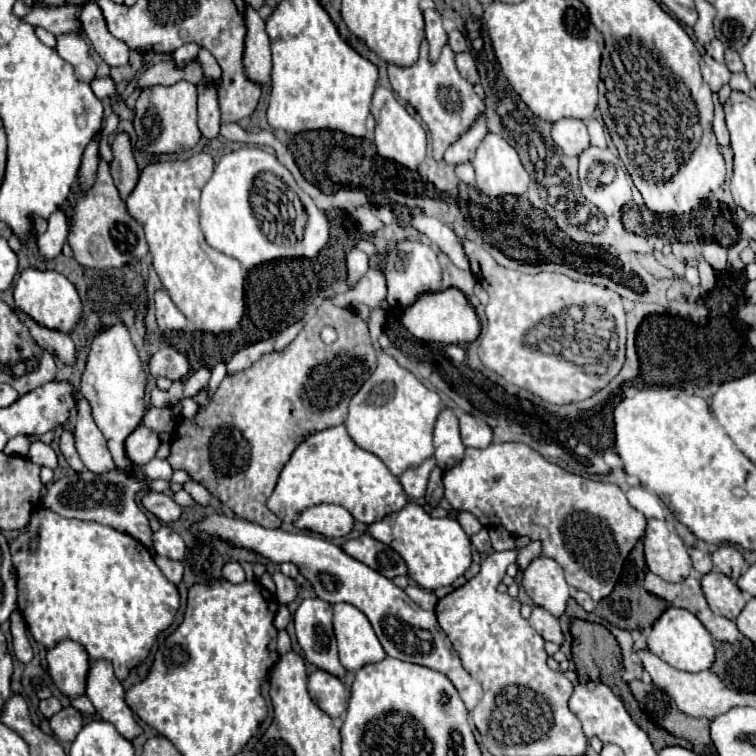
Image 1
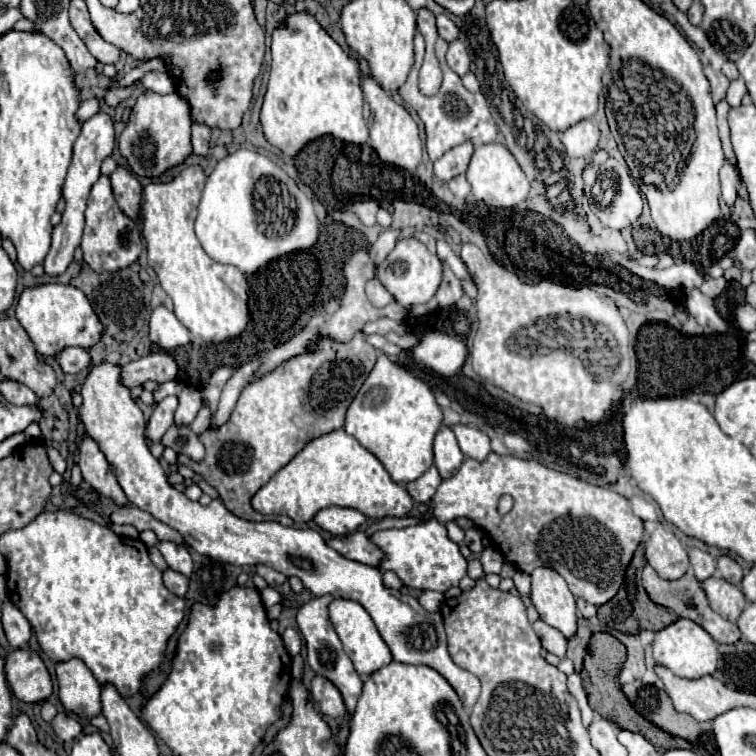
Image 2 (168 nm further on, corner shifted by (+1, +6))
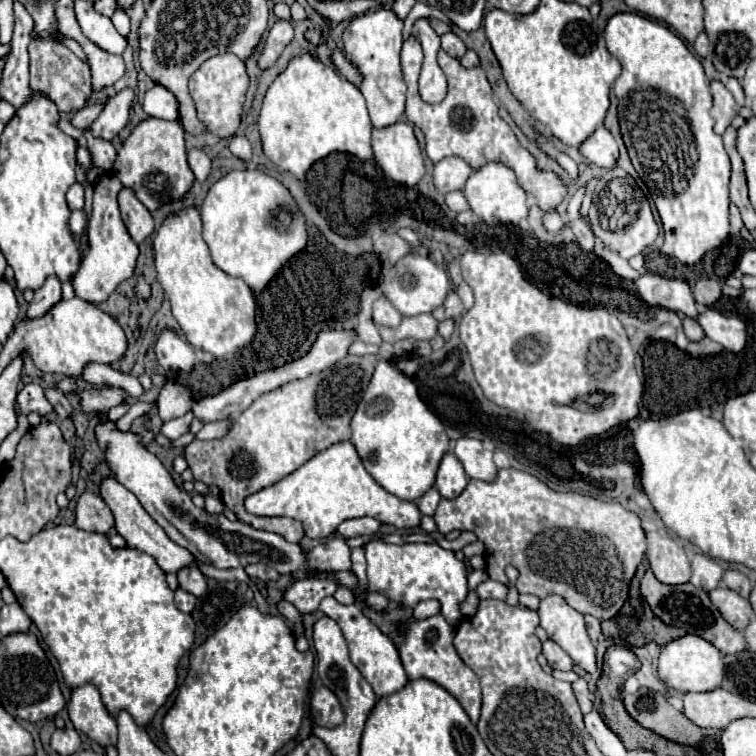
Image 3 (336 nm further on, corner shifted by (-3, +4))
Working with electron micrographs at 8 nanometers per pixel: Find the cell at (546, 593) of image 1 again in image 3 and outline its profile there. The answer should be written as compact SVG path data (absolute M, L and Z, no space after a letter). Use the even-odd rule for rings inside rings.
M556 593L540 599L538 607L540 627L556 641L584 671L592 673L596 669L594 645L586 633L584 615L566 605L564 597Z

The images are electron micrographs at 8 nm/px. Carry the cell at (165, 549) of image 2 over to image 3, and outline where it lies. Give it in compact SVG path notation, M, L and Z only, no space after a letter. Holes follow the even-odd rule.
M180 569L178 571L180 587L196 597L206 593L206 577L200 573L200 569Z

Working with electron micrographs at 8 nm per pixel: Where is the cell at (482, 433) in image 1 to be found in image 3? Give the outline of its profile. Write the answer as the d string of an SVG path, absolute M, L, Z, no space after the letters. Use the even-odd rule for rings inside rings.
M460 437L454 447L454 455L464 465L464 471L470 479L482 479L492 481L498 473L498 467L494 465L492 451L484 449L482 441L472 437Z

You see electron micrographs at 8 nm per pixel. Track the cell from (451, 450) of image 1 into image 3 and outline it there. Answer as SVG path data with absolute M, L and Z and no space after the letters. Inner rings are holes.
M448 451L438 467L436 473L436 489L440 491L442 497L456 497L468 483L466 471L462 469L462 463L458 461L458 457L454 457L452 451Z

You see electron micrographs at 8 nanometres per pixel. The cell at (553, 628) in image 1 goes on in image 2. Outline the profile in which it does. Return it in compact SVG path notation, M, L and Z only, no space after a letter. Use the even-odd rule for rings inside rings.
M538 619L532 627L534 627L536 635L540 637L542 647L544 647L548 653L552 653L552 655L556 655L556 657L560 657L560 659L566 655L566 643L568 643L568 641L562 639L562 633L560 633L560 631L554 631L554 627L542 623L540 619Z

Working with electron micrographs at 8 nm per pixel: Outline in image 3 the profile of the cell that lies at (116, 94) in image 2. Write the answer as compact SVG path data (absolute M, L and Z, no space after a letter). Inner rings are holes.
M88 103L86 107L82 107L80 111L76 111L72 123L76 127L82 127L82 129L88 129L92 125L92 121L98 117L98 113L102 113L102 105L104 103Z

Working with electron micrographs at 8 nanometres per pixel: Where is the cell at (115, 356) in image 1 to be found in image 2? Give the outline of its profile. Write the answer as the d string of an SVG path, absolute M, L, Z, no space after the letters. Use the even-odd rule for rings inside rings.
M108 361L92 367L90 375L82 385L84 405L80 411L80 419L86 427L86 433L98 443L100 451L104 453L110 465L110 471L114 473L116 481L120 483L132 505L136 505L142 511L148 511L154 519L176 529L194 551L198 551L200 555L208 555L214 561L232 565L262 563L284 573L286 577L292 575L298 577L304 583L304 587L316 597L330 593L334 597L358 601L376 623L378 633L390 647L394 661L432 667L452 685L452 689L458 693L466 709L470 709L476 703L476 699L480 697L480 681L476 675L458 667L452 661L446 647L442 615L422 609L420 603L410 595L386 589L382 585L382 573L376 567L350 561L338 555L334 549L326 545L326 541L314 529L284 527L276 521L266 523L244 521L230 513L220 499L214 499L210 501L210 505L202 507L200 503L190 501L184 493L174 489L168 483L160 461L150 453L144 435L146 419L136 401L130 397L130 389L118 383L118 375L120 367Z

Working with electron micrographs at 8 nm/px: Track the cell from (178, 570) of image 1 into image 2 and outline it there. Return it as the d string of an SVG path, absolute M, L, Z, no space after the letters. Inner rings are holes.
M170 569L164 571L164 585L170 593L174 593L178 597L184 597L188 591L188 579L184 575L178 575L176 571L170 571Z

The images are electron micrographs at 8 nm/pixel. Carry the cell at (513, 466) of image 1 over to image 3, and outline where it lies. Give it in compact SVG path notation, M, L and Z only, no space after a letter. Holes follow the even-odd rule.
M500 469L494 481L470 479L458 497L440 501L434 519L442 535L452 529L476 533L476 537L486 545L484 559L490 579L508 585L504 569L512 565L520 573L516 579L516 589L520 593L532 593L540 599L550 593L558 593L570 603L570 607L584 615L594 615L600 621L610 619L620 611L628 597L628 587L636 567L646 553L646 535L636 513L616 501L600 501L574 491L558 493L538 477L518 469Z

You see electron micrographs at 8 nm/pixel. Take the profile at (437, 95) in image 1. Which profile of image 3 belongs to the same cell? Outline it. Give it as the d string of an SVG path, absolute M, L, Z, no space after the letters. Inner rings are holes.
M408 37L402 47L402 71L404 71L404 81L408 85L406 91L406 117L410 123L420 127L426 135L426 155L430 157L432 163L442 161L444 157L458 155L464 161L470 163L472 169L482 167L486 161L502 161L504 165L512 167L520 185L524 187L526 193L532 193L536 197L536 203L544 209L550 211L556 205L562 203L566 197L566 189L562 187L558 175L538 171L534 157L520 147L516 135L512 133L510 125L500 119L498 115L498 105L492 99L492 89L490 83L480 67L476 69L464 69L458 59L446 55L444 51L438 53L438 63L444 69L448 77L448 93L442 103L424 103L418 95L418 75L422 67L422 45L418 43L416 37Z

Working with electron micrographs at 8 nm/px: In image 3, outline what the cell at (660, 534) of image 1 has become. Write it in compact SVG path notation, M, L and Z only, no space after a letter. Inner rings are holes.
M658 531L648 533L646 557L658 581L666 585L680 585L690 581L690 559L674 537L662 535Z

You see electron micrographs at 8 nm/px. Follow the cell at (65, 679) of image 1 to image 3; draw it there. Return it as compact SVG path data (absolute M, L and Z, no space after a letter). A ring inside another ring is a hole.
M86 683L72 689L68 715L74 727L98 741L102 747L116 745L116 719L104 707L100 693L94 685Z

